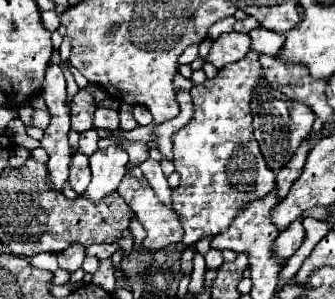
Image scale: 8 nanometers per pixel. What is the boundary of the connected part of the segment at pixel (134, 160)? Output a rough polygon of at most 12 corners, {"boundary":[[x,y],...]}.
{"boundary":[[124,141],[128,171],[148,159],[148,145]]}

